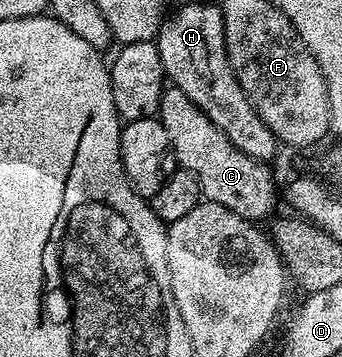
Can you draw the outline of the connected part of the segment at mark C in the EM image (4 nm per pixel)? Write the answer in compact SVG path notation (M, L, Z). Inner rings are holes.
M173 86L163 88L156 118L168 130L177 167L196 174L196 182L200 182L200 190L209 203L228 206L232 214L240 214L240 218L251 222L262 222L265 216L275 215L274 203L280 200L280 188L274 185L271 165L236 150L184 90Z

